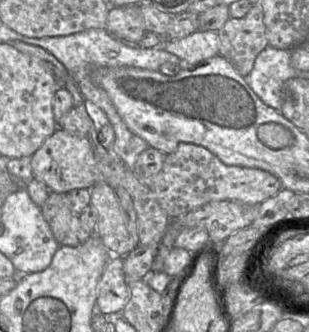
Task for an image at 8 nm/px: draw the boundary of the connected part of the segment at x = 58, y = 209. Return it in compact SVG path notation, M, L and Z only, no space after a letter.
M50 192L41 212L59 246L80 246L93 234L85 230L67 205L65 194Z

